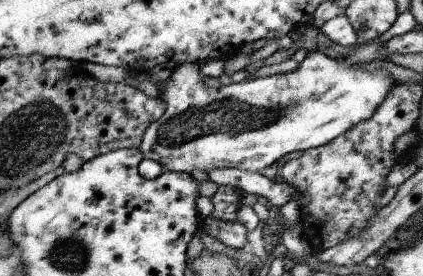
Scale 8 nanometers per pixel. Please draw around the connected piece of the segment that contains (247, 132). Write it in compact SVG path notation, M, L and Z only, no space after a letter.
M321 51L306 53L298 64L293 72L253 80L240 77L238 83L221 85L219 88L209 88L201 82L198 63L184 62L172 66L167 82L154 83L161 86L158 94L165 102L165 112L145 129L138 146L141 158L157 162L163 171L179 174L226 168L257 173L289 152L303 152L323 146L343 134L347 128L367 120L394 84L391 75L383 68L365 72L348 64L340 66Z

